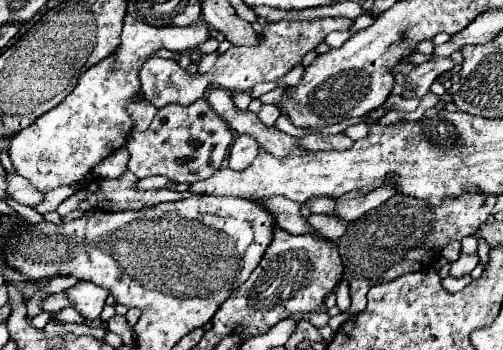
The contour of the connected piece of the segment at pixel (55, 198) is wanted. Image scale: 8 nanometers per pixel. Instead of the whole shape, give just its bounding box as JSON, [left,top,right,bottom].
[34,185,76,215]

